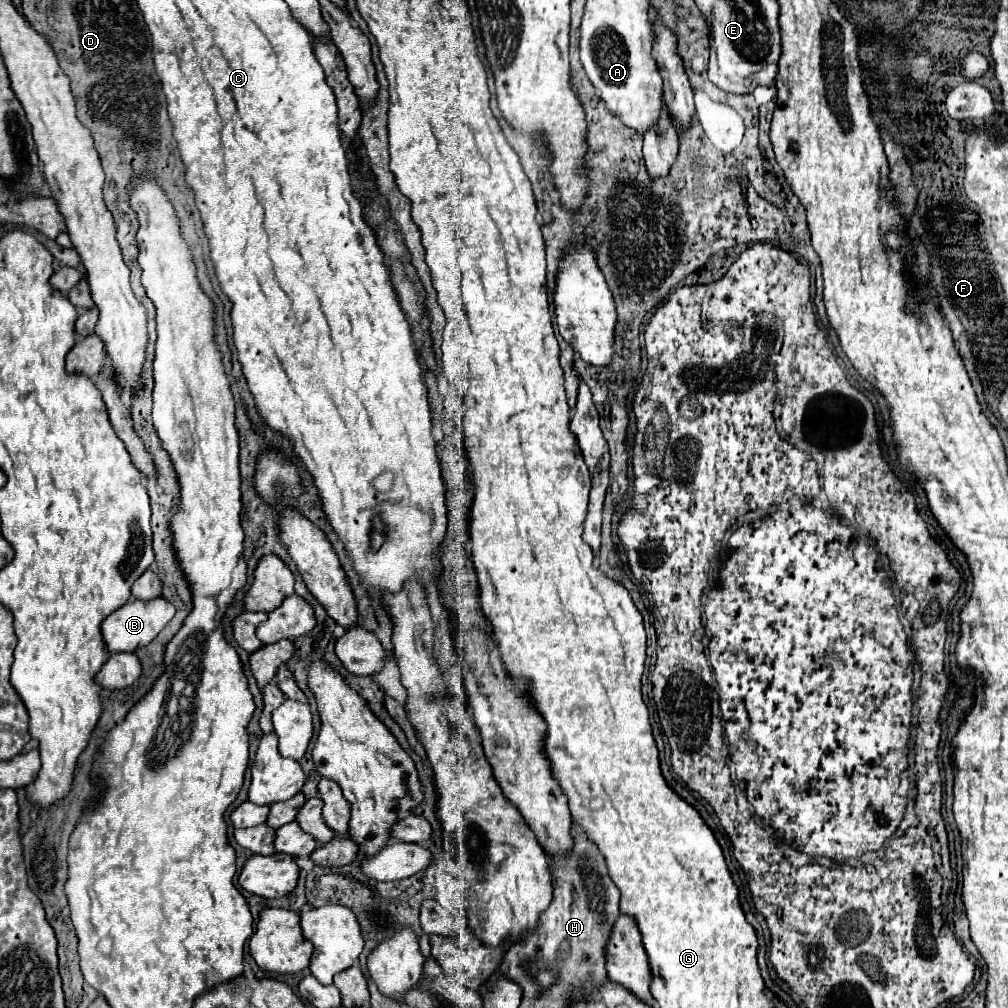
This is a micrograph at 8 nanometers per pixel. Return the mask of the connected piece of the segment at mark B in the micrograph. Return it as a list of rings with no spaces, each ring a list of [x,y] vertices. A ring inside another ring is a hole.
[[[156,597],[150,601],[130,599],[126,605],[122,605],[104,619],[102,623],[104,643],[108,651],[136,651],[140,647],[146,647],[166,627],[166,623],[174,617],[174,613],[176,613],[174,605],[164,597]]]

